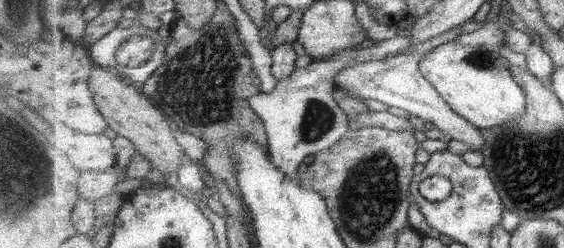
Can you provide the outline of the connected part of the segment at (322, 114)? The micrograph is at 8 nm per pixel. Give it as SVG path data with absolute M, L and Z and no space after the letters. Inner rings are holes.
M412 33L395 35L388 40L378 43L369 43L357 49L334 53L325 59L312 62L309 65L297 68L287 79L279 81L273 93L261 92L250 97L251 108L258 113L265 123L266 133L270 144L271 158L279 171L291 180L300 182L297 169L307 155L326 151L336 145L350 130L348 115L333 99L335 91L335 77L343 67L363 61L383 61L403 53L411 47Z

